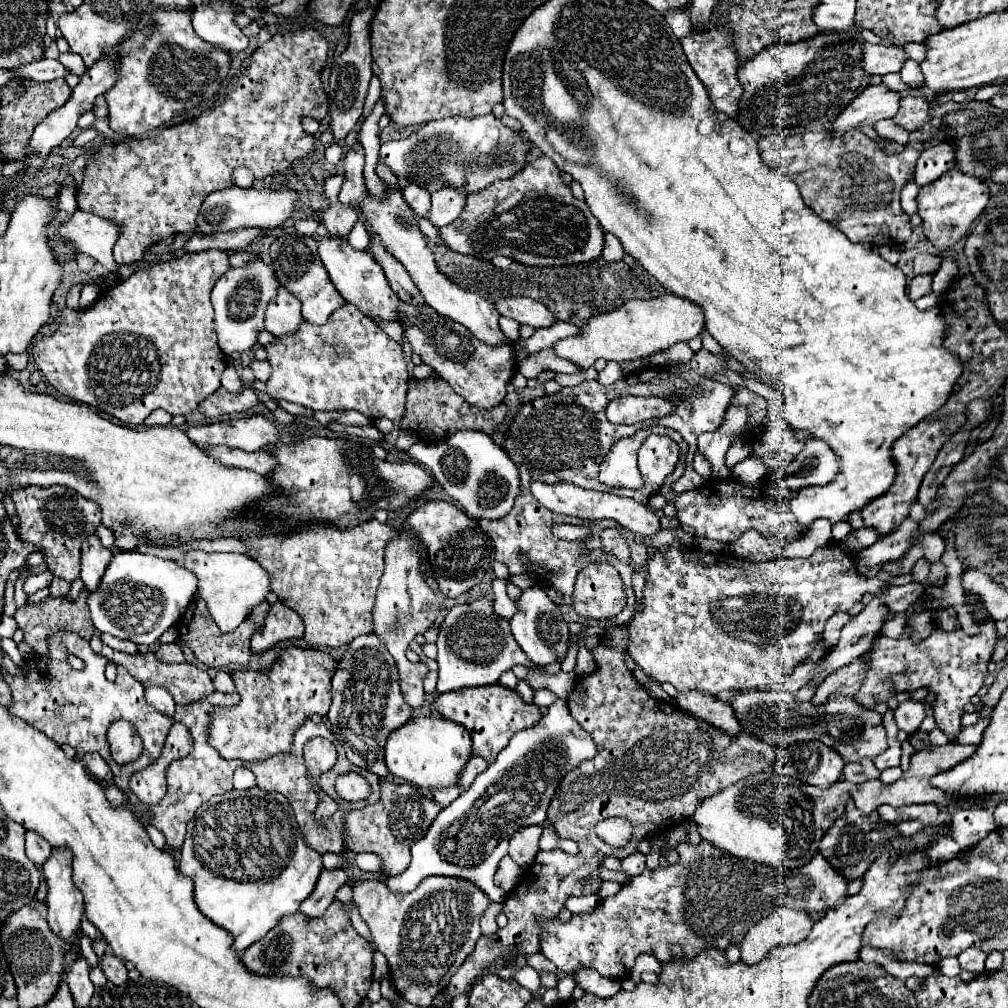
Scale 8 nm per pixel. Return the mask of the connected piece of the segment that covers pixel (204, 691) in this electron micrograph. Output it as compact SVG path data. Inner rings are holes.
M98 634L92 636L90 646L92 646L94 652L104 654L108 660L114 660L116 664L124 666L124 668L126 668L138 682L142 682L144 686L162 686L162 688L166 688L166 690L174 696L174 702L176 702L178 706L186 706L186 704L200 702L200 700L204 700L208 694L216 692L216 688L214 688L208 672L202 670L202 668L198 668L198 666L194 666L194 664L188 664L188 662L182 662L182 664L166 664L166 662L160 662L154 652L144 652L144 654L138 652L138 654L134 654L134 656L132 656L132 654L126 654L126 652L118 652L118 650L112 650L110 646L106 646L106 644L100 640Z

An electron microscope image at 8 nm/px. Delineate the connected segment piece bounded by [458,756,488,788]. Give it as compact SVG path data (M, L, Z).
M470 758L468 760L468 764L464 766L464 770L460 772L460 778L458 778L458 786L462 786L462 788L468 788L470 784L472 784L472 780L482 772L482 770L486 770L488 768L488 764L482 760L482 758Z

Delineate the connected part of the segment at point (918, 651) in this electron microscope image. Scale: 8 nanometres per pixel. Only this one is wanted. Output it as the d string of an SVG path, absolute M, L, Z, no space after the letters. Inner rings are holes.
M992 620L978 624L978 628L980 634L972 638L962 628L948 634L936 626L932 636L920 644L914 644L908 638L912 632L908 626L904 628L904 634L898 640L892 640L888 636L876 638L874 652L870 654L870 670L866 672L866 680L860 692L856 694L856 702L864 708L872 708L876 702L886 702L888 698L896 696L896 690L914 692L918 688L930 688L930 692L936 694L936 724L952 742L956 742L962 730L960 718L964 714L964 704L970 702L970 698L982 688L996 642L996 628Z

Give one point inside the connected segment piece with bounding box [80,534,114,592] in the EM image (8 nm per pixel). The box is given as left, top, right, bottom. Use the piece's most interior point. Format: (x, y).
(95, 557)

